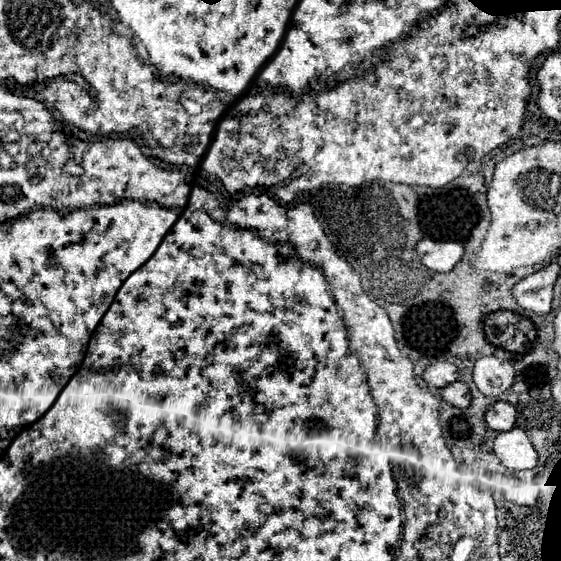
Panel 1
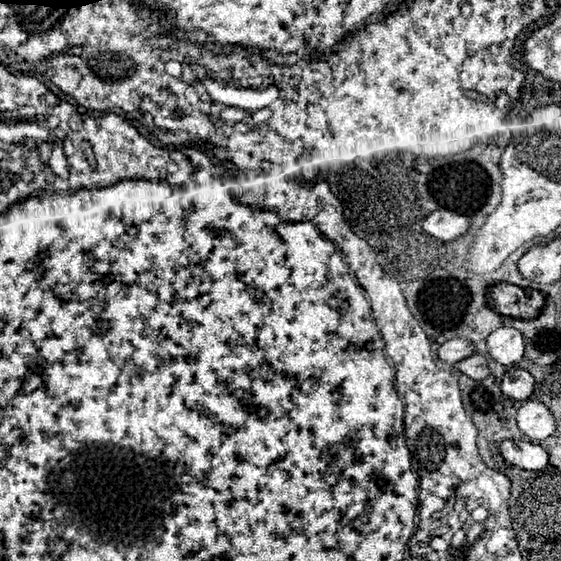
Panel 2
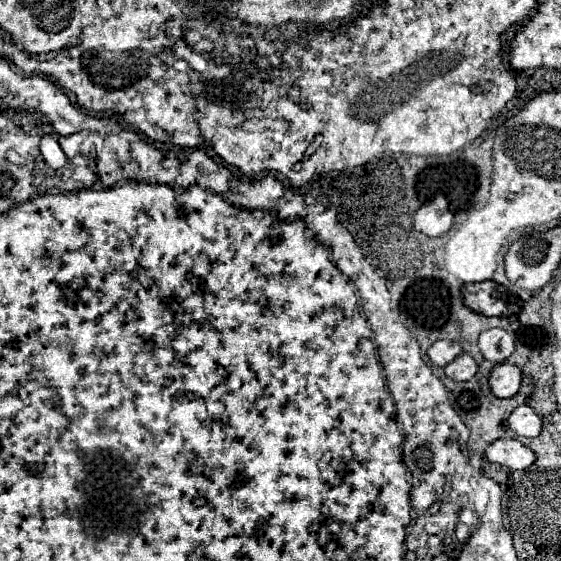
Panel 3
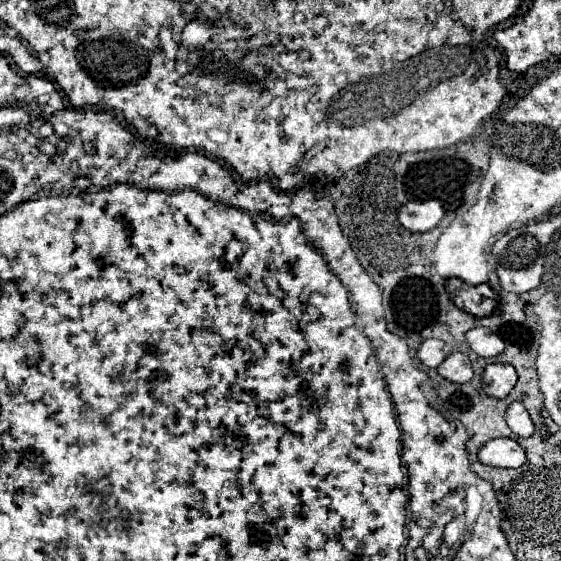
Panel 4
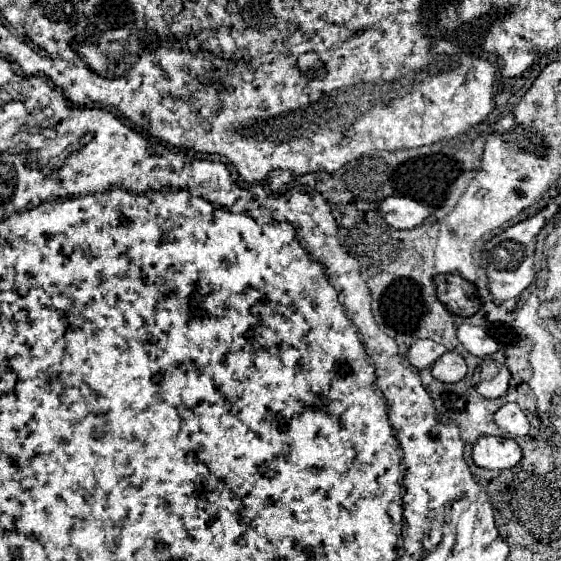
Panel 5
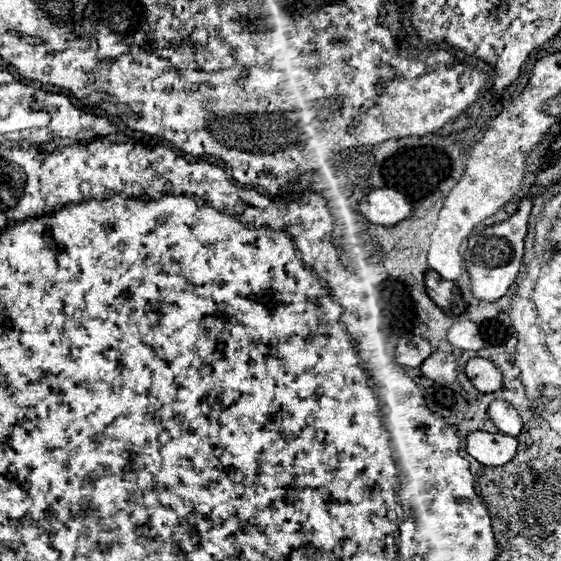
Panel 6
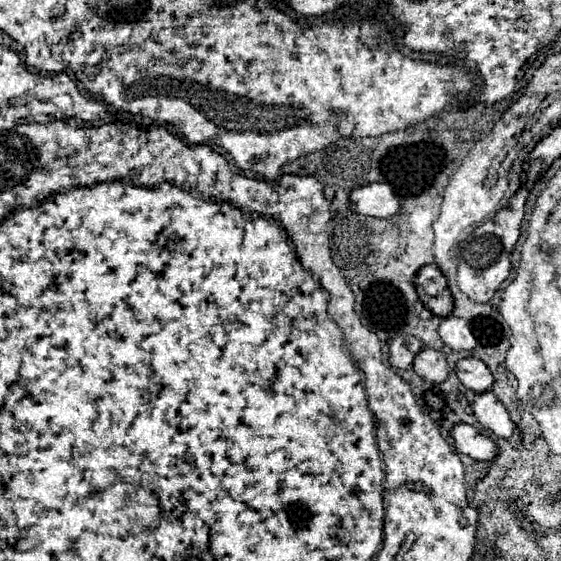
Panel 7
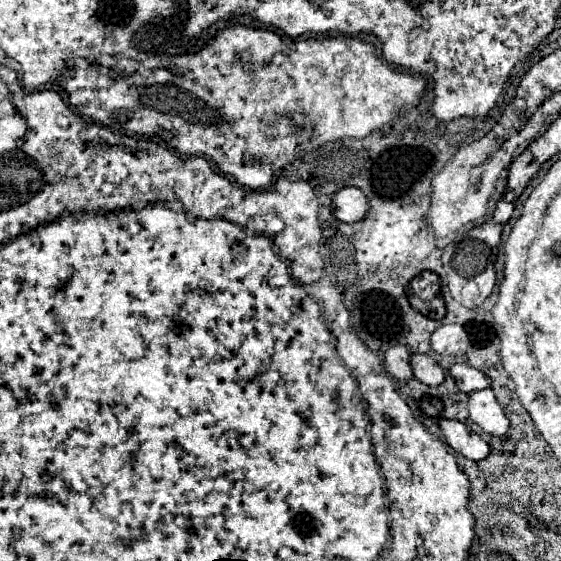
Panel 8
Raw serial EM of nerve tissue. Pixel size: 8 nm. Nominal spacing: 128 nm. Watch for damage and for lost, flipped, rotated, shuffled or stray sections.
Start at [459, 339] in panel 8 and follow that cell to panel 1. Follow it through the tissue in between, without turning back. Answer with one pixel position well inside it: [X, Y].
[493, 376]

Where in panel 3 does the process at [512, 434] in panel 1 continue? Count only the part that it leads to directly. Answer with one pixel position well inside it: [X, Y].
[523, 420]

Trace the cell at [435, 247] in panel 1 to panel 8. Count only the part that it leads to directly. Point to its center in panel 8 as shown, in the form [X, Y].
[350, 205]

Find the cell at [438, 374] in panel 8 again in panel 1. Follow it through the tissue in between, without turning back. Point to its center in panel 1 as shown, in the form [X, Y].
[459, 394]

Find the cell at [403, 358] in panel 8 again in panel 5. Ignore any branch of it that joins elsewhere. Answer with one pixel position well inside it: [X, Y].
[424, 353]

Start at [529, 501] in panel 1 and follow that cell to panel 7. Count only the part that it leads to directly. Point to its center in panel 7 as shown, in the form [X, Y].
[481, 449]

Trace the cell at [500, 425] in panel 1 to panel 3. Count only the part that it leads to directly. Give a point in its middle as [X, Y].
[504, 382]

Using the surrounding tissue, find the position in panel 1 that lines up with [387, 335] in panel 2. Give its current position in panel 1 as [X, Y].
[362, 359]

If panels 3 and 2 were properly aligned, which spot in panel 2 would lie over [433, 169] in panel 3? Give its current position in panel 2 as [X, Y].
[437, 168]

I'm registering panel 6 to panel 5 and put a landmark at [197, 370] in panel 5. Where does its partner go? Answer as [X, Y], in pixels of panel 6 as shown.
[198, 373]

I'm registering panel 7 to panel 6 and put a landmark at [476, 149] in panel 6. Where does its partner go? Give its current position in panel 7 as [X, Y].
[481, 148]

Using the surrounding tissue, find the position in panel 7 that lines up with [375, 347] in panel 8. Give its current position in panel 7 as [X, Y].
[373, 340]

